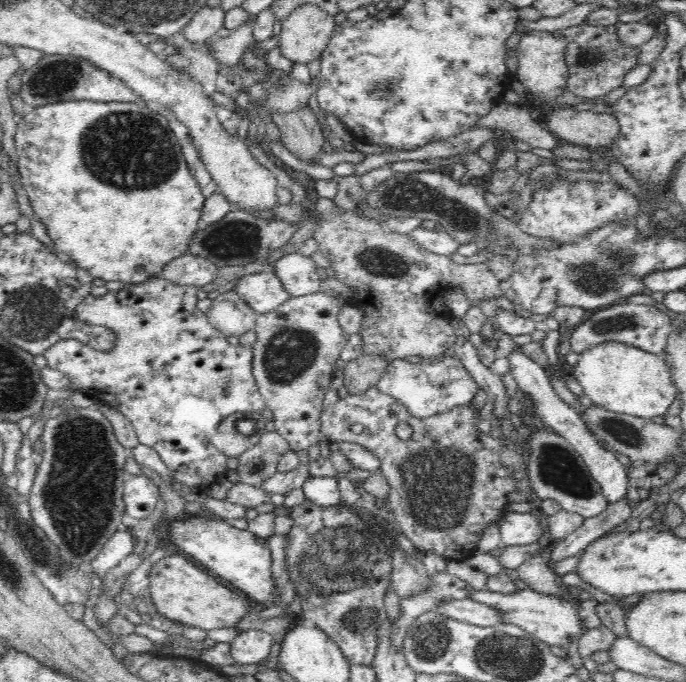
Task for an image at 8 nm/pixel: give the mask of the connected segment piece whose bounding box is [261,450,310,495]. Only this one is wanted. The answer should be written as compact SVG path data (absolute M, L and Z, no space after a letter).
M307 450L296 452L300 464L291 472L277 472L270 475L261 487L270 494L288 494L294 488L302 488L303 484L310 478L310 460Z

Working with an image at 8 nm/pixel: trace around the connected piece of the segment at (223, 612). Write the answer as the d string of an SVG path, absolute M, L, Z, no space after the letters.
M174 554L158 560L153 564L149 577L149 593L155 604L152 611L182 625L202 628L205 631L234 628L246 614L250 613L248 601L184 556Z

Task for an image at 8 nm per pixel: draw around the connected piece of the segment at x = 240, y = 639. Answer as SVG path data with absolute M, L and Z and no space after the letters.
M250 628L230 641L230 652L237 665L260 664L270 656L274 642L265 630Z

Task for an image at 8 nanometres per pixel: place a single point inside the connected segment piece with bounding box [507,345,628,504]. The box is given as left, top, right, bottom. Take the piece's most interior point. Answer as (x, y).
(558, 416)

